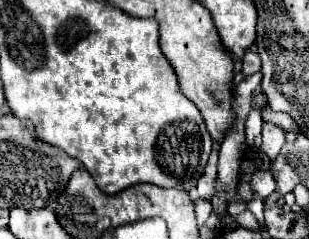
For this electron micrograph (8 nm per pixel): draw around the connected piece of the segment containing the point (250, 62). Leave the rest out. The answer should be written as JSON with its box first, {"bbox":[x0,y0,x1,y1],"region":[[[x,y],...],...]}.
{"bbox":[242,46,260,76],"region":[[[250,46],[244,52],[244,58],[242,58],[242,74],[250,76],[250,74],[254,74],[258,70],[260,70],[260,56],[256,52],[256,46]]]}

